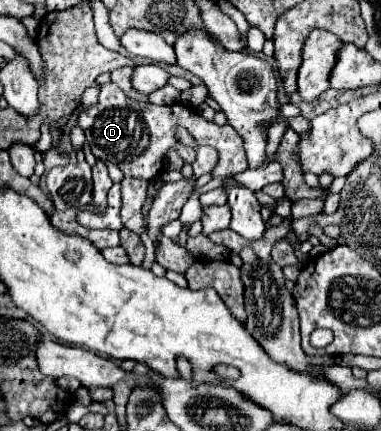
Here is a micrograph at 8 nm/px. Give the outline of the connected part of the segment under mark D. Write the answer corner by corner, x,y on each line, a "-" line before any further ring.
106,83
100,89
98,103
86,109
78,117
78,125
84,129
86,143
92,149
92,155
102,161
110,161
120,167
120,171
126,177
142,177
146,181
152,181
160,171
164,169
164,157
170,147
174,147
180,157
188,163
194,161
194,149
182,149
182,145
176,139
176,127
184,127
196,141
196,145
210,145
220,153
218,167
214,167
212,175
236,175
248,169
246,153
242,139
230,125
216,125
212,121
206,121
196,109
174,103
174,105
150,105
140,103
124,95
122,89
118,89
116,83

